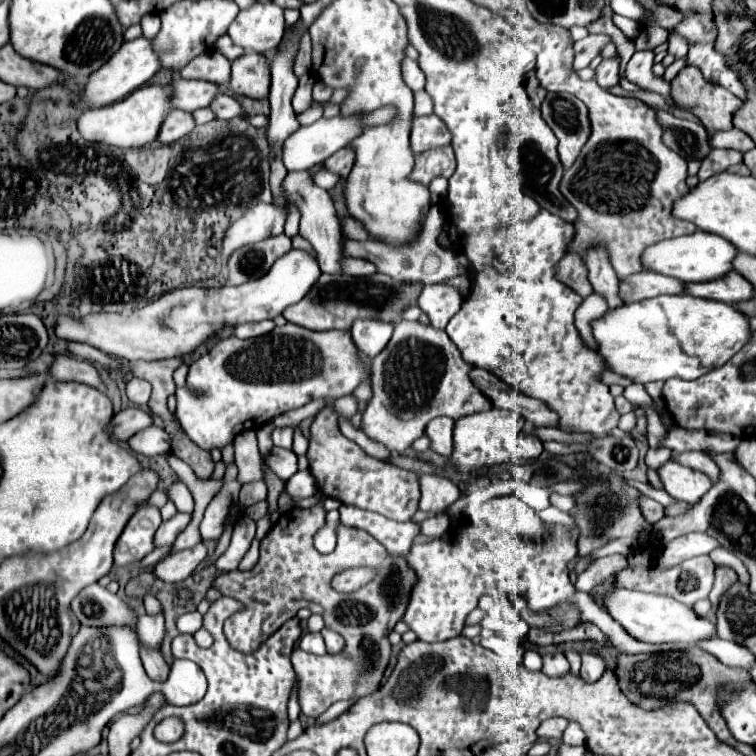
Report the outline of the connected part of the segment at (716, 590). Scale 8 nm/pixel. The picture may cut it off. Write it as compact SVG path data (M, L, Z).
M718 565L718 567L716 567L716 581L714 581L714 587L712 587L712 591L710 591L712 611L710 611L708 619L714 621L714 609L716 609L716 605L718 605L720 595L722 595L722 593L724 593L736 579L738 579L738 575L736 575L730 567L724 567L724 565Z

